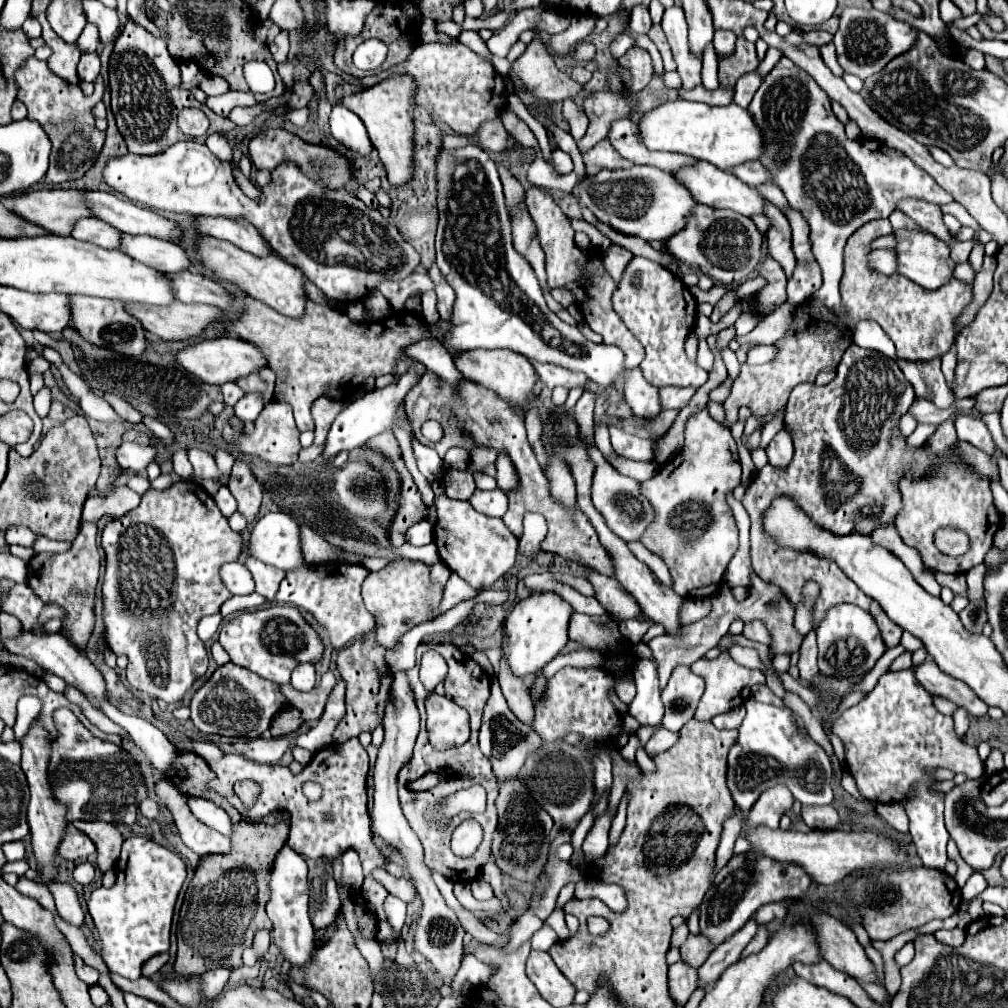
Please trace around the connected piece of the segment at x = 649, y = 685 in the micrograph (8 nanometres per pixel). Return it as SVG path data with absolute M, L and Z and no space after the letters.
M638 659L634 665L634 683L636 683L636 697L628 705L632 717L640 721L640 725L660 725L664 715L664 703L660 699L660 685L656 663L648 659Z

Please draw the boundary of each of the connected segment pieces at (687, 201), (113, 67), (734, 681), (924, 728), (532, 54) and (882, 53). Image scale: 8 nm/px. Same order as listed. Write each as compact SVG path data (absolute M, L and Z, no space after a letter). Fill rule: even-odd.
M634 165L630 169L600 171L594 179L586 177L580 185L582 203L612 229L634 235L644 241L666 241L686 225L696 199L692 193L672 175L654 165Z
M128 19L110 55L110 93L112 113L130 153L154 155L174 145L174 141L190 139L178 129L176 117L186 107L204 107L190 91L180 91L180 81L178 63L170 57L166 41Z
M722 653L718 659L712 659L712 661L710 659L698 659L696 663L690 665L690 669L706 681L706 691L704 691L700 705L698 705L698 711L694 715L696 721L710 721L714 715L730 711L730 707L734 703L744 703L746 699L750 699L752 685L764 683L762 671L754 671L754 669L746 669L746 667L738 665L728 653Z
M912 669L904 671L888 671L878 679L878 685L868 693L866 699L862 699L858 705L846 709L834 723L832 733L838 735L844 743L846 749L846 767L850 775L856 781L856 787L862 797L868 801L876 803L894 803L894 801L904 801L906 803L906 813L910 817L910 835L914 839L914 845L918 849L918 855L928 869L938 869L944 871L946 867L946 843L950 839L946 827L944 827L944 793L934 791L932 783L936 779L932 777L930 769L938 767L948 767L954 769L956 773L966 773L968 779L980 779L984 773L984 765L980 763L980 757L976 753L976 747L968 747L962 739L956 737L954 733L954 723L952 717L942 715L934 703L932 695L914 681Z
M536 27L530 31L534 33L534 39L526 45L526 51L512 63L512 71L522 81L522 91L546 101L564 101L568 97L574 99L582 91L582 85L558 71L540 37L540 31Z
M846 7L840 15L838 31L832 39L836 45L838 63L846 73L852 73L860 79L866 79L886 67L894 57L910 51L918 39L918 29L908 25L906 21L894 19L890 13L882 13L876 9L860 9Z

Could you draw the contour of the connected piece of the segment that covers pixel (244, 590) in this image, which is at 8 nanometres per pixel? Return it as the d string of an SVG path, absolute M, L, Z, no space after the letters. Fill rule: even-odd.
M234 561L234 563L222 565L220 575L222 575L222 581L224 581L224 585L228 587L228 591L232 595L250 595L250 593L254 593L252 573L242 563Z

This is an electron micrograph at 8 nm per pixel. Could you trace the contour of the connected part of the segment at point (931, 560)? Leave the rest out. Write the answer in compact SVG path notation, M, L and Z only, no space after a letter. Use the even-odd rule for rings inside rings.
M950 429L950 453L942 451L942 445L936 449L936 463L934 473L924 477L922 481L900 481L899 489L902 493L902 511L898 514L895 527L902 541L920 551L924 563L942 573L966 573L968 569L984 563L984 555L992 547L994 533L1000 527L1000 513L994 507L990 483L986 477L974 473L964 461L954 459L954 443L958 441L956 431ZM940 527L956 527L970 535L972 549L962 557L946 557L938 553L934 544L934 531Z

